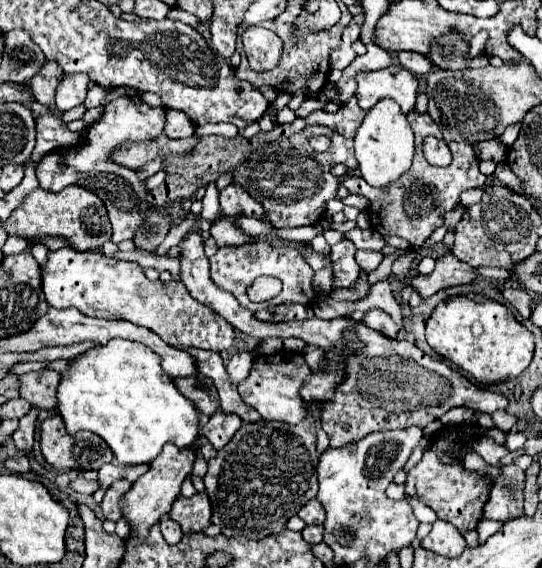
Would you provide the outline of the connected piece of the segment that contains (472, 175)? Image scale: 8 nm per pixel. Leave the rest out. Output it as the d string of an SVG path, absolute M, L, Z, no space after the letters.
M410 112L408 122L416 136L416 152L414 152L412 168L402 178L398 178L398 182L390 182L390 186L382 186L382 188L372 188L372 186L366 186L366 182L362 182L362 176L350 174L342 184L348 188L350 194L362 194L364 198L370 200L370 222L376 232L380 232L382 236L400 236L414 250L420 250L424 248L430 234L444 224L444 214L452 210L456 204L460 204L460 194L470 188L484 186L486 176L480 174L480 160L476 158L468 142L450 142L450 152L452 152L450 166L446 168L430 166L422 156L422 140L424 136L430 136L430 134L436 138L442 138L442 132L434 124L434 120L426 114Z

